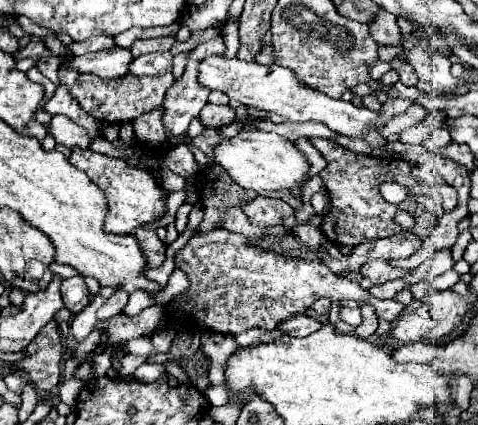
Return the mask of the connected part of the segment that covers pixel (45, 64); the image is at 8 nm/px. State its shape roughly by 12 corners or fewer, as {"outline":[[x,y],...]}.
{"outline":[[47,56],[37,60],[37,68],[53,84],[59,84],[57,70],[61,58]]}

